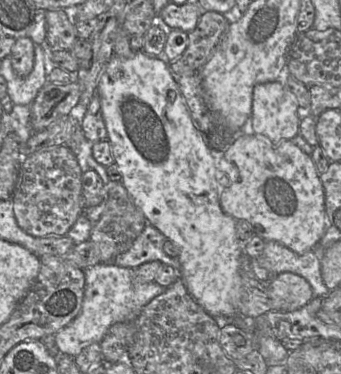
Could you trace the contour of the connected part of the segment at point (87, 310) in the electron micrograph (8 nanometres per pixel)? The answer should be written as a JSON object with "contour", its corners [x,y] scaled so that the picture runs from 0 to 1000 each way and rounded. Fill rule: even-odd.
{"contour":[[[287,703],[246,722],[249,773],[240,824],[223,850],[161,893],[176,947],[223,955],[273,917],[296,917],[326,872],[349,861],[390,858],[416,824],[487,770],[466,757],[396,757],[396,717],[361,717],[337,706]]]}

